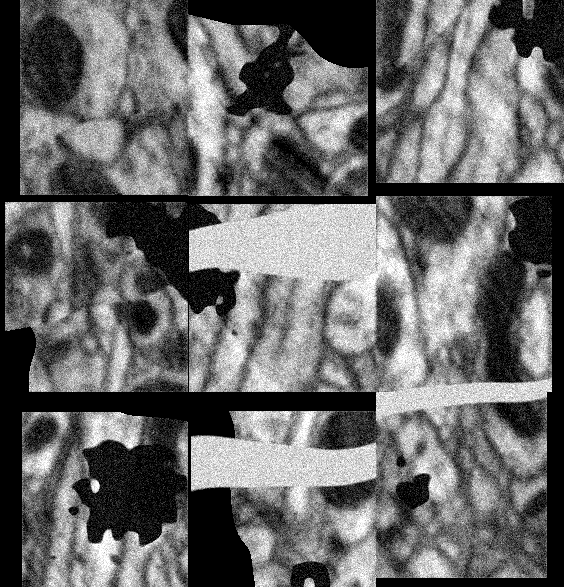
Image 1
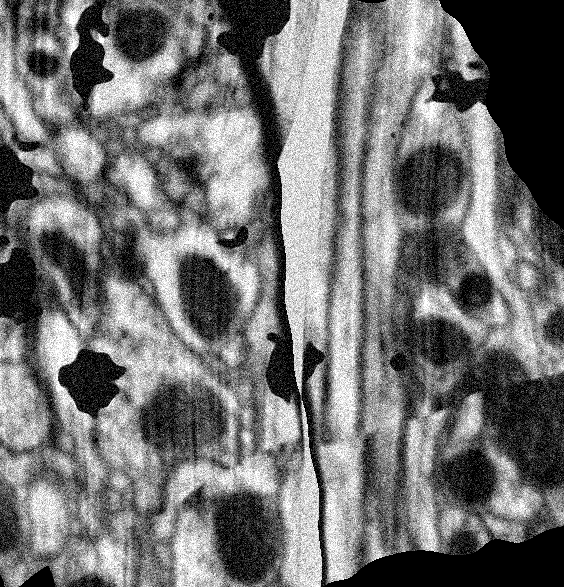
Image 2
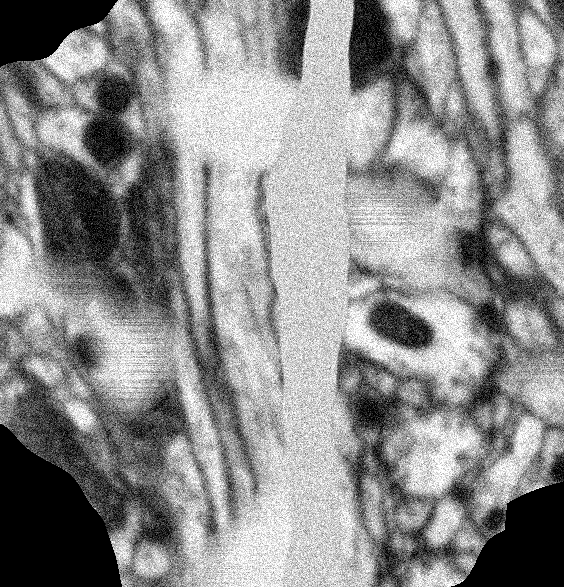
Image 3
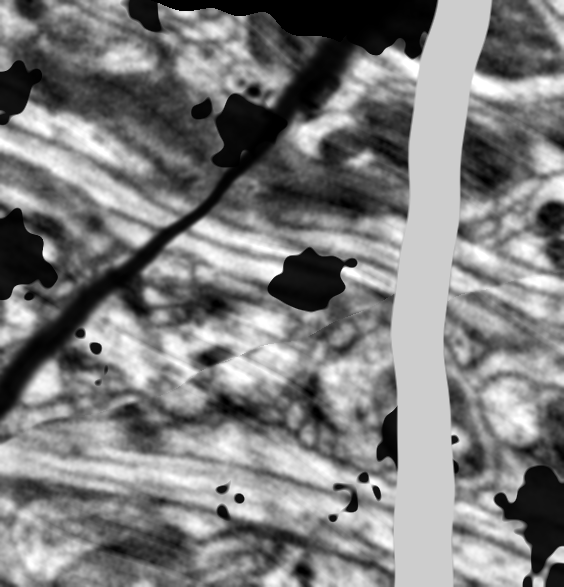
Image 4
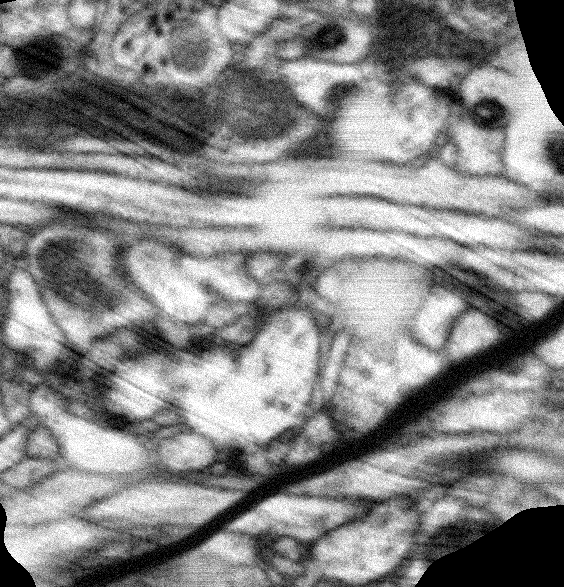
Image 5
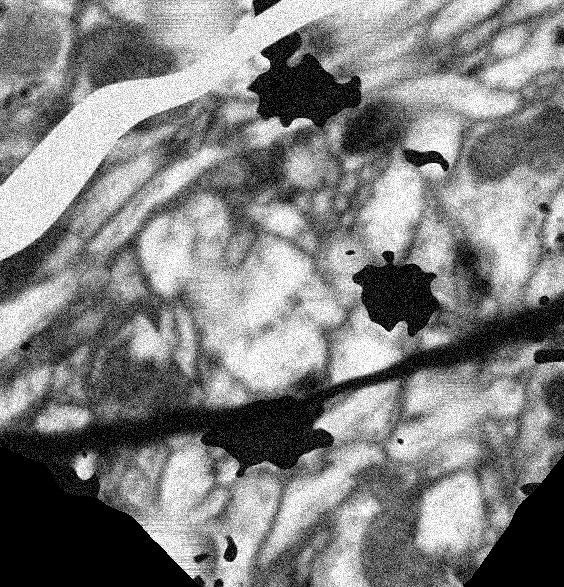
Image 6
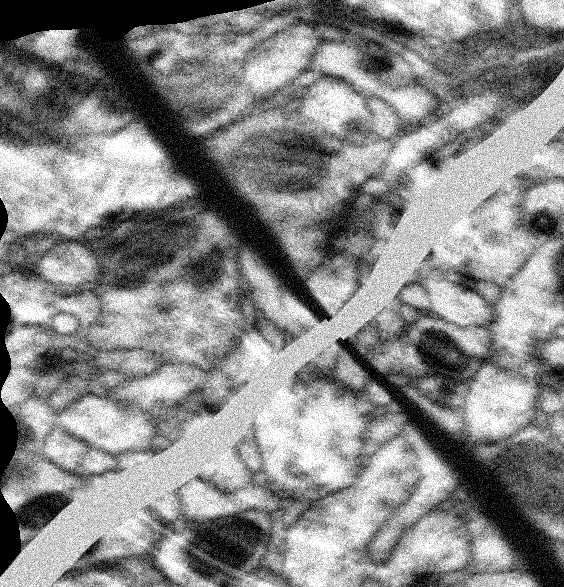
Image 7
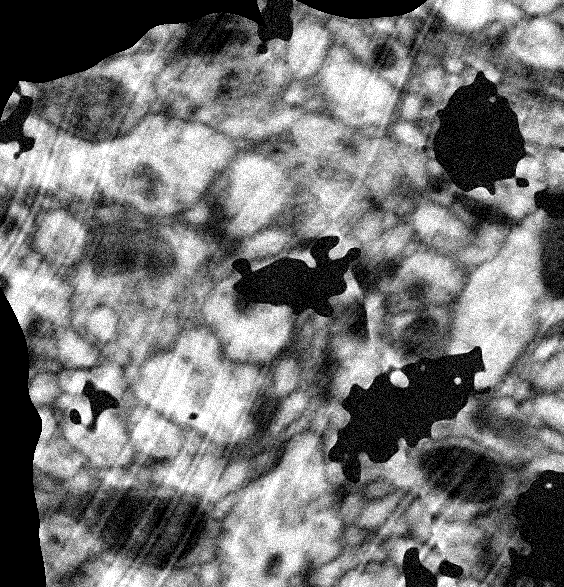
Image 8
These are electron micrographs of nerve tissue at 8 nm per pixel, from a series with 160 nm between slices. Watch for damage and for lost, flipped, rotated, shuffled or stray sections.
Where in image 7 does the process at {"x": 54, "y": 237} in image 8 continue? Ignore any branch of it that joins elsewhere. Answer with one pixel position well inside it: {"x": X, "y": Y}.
{"x": 69, "y": 263}

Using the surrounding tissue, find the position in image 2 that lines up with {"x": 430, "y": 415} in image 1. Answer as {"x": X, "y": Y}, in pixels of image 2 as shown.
{"x": 146, "y": 242}

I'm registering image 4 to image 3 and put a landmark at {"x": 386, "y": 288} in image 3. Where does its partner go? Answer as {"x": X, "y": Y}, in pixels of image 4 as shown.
{"x": 323, "y": 344}

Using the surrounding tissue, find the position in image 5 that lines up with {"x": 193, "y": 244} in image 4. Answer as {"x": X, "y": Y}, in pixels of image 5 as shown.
{"x": 214, "y": 240}

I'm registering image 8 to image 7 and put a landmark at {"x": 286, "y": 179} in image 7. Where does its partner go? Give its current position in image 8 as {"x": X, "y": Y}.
{"x": 339, "y": 154}

